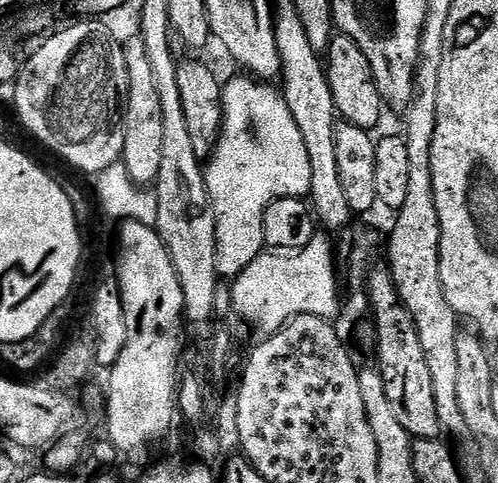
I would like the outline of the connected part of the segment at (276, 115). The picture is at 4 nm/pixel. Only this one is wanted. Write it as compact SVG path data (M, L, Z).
M250 75L228 80L222 87L222 129L218 132L218 145L204 165L205 183L213 200L216 215L217 269L226 279L237 277L252 263L256 255L265 250L264 211L278 198L307 198L311 189L312 163L308 163L308 147L300 136L300 127L288 111L288 103L273 84Z

